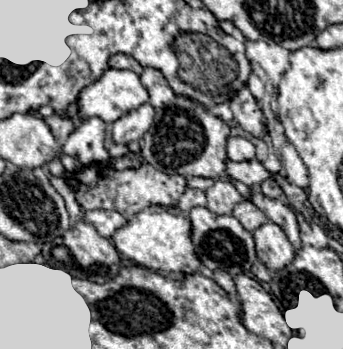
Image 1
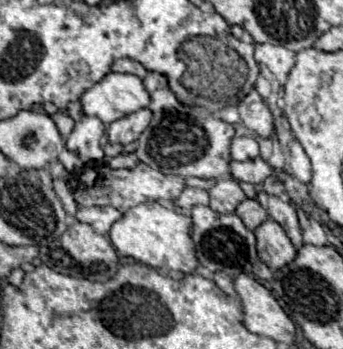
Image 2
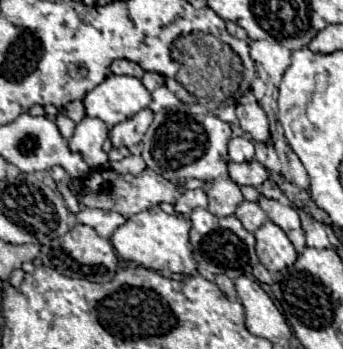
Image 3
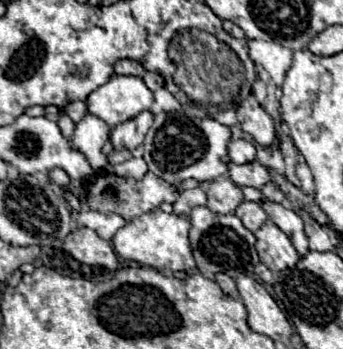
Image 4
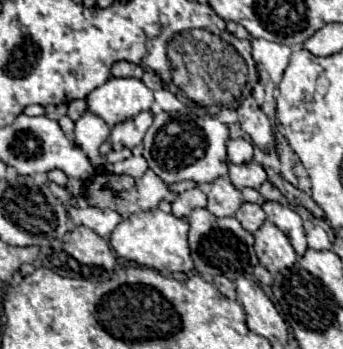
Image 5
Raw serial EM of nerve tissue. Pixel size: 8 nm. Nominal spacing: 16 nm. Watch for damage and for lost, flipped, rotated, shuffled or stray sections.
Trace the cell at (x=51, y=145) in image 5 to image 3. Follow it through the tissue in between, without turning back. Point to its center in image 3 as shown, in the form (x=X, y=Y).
(x=33, y=144)

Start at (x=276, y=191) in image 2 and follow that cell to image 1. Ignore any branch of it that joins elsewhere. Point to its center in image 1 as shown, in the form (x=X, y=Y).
(x=271, y=189)

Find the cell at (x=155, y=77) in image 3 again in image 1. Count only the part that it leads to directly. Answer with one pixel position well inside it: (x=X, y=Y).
(x=151, y=76)

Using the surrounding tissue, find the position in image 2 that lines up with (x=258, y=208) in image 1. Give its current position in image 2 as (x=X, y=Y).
(x=260, y=206)

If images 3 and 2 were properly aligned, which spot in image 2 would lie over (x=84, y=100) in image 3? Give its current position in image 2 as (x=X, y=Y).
(x=83, y=98)

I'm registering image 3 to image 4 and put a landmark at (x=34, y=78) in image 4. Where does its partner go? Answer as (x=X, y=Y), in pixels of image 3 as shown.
(x=31, y=76)

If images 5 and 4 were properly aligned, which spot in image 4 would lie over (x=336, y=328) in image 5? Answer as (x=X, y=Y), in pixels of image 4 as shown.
(x=338, y=324)

